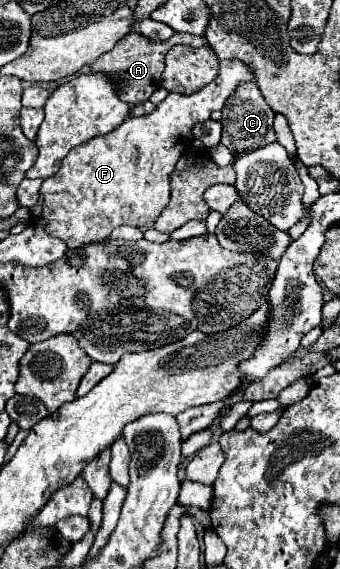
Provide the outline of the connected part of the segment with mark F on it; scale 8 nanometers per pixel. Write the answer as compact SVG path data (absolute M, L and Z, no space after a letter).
M221 61L219 75L209 85L205 85L201 91L193 95L181 95L181 93L169 93L163 103L155 107L155 111L143 115L143 117L127 117L123 125L119 125L115 131L93 137L91 141L75 147L69 151L65 161L61 161L61 167L55 175L47 177L41 185L41 225L47 229L49 235L65 241L71 249L83 247L87 243L103 241L111 235L111 231L119 225L133 225L139 229L153 227L155 219L163 211L163 205L169 201L169 173L175 169L181 151L185 151L193 143L191 127L199 121L207 121L213 111L223 109L227 97L237 89L239 81L251 81L253 71L243 61Z

